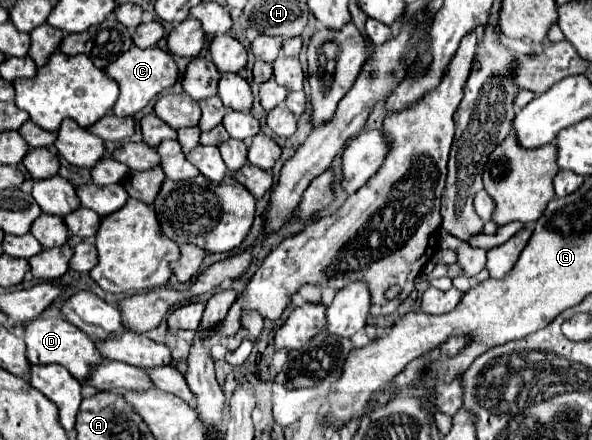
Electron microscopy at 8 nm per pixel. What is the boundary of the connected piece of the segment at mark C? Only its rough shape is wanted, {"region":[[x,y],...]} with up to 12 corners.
{"region":[[132,46],[106,68],[120,86],[112,108],[134,116],[180,78],[160,46]]}

